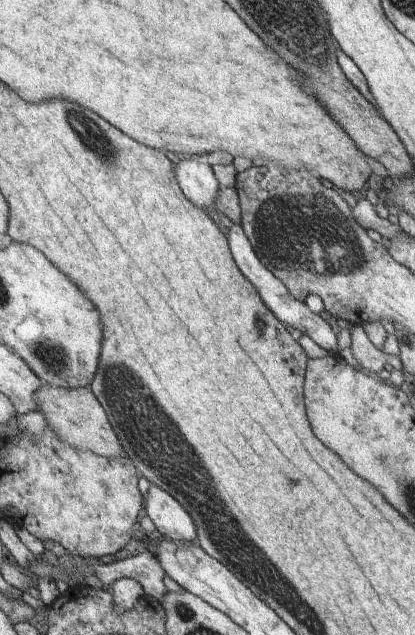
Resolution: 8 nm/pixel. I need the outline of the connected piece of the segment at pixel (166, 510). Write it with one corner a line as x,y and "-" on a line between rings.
150,484
144,497
145,515
152,519
155,529
165,538
194,541
198,535
194,518
186,508
167,491

